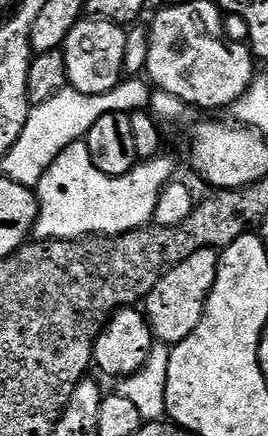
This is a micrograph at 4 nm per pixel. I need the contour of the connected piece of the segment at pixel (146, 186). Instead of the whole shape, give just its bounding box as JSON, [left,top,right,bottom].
[32,141,173,241]

